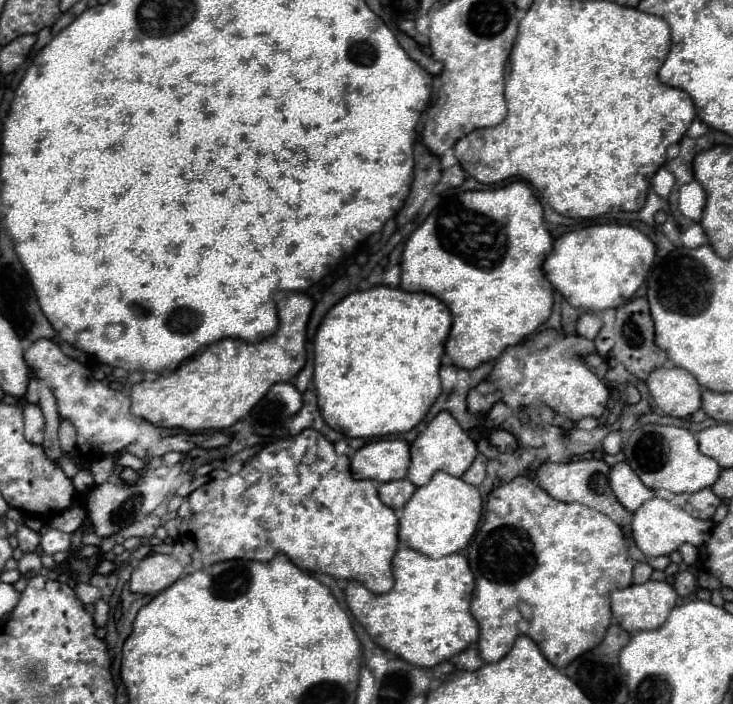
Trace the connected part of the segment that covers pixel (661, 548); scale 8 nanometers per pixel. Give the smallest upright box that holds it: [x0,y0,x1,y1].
[632,496,714,558]

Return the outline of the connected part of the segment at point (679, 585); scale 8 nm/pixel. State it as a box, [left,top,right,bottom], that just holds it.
[674,570,696,596]

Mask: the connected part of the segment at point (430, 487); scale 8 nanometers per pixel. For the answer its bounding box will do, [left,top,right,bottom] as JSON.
[398,472,482,558]

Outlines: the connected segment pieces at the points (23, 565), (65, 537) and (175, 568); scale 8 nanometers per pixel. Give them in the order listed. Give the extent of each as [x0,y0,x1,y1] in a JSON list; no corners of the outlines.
[[18,552,42,576],[40,528,70,554],[130,554,184,594]]

